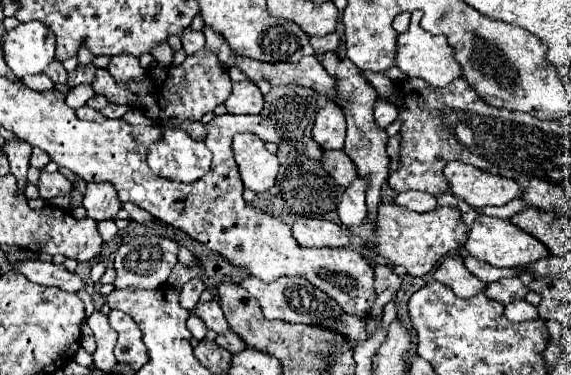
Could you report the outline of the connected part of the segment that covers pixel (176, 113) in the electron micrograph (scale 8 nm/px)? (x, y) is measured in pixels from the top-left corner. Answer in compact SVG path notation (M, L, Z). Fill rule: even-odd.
M203 47L195 55L187 57L181 65L159 65L153 63L145 79L141 83L129 83L119 85L113 81L107 69L99 69L97 77L93 81L95 93L105 95L111 103L137 103L143 107L143 111L163 127L165 119L195 119L199 121L205 113L213 111L217 105L221 105L227 95L231 93L231 79L225 73L225 67L217 61L217 55Z

